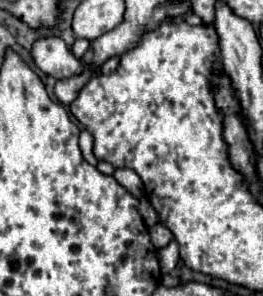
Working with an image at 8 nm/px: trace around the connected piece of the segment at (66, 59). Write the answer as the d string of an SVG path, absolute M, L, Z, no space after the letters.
M59 36L37 38L31 46L31 58L39 70L53 78L69 78L83 70L79 58L75 58Z

